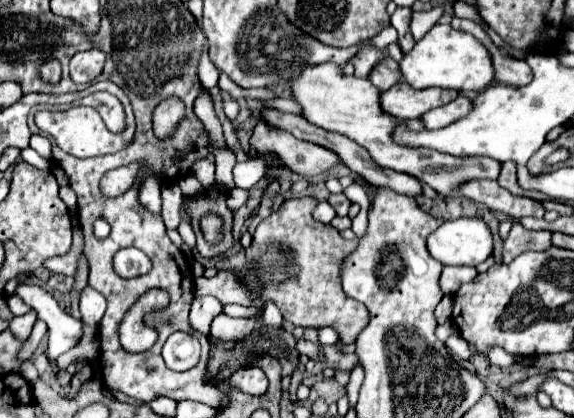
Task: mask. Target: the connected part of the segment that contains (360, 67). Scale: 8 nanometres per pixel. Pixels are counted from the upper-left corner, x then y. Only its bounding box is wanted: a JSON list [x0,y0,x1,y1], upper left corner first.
[351,46,385,78]

